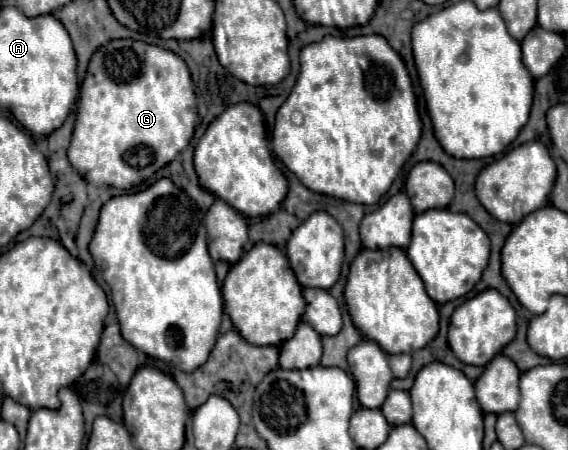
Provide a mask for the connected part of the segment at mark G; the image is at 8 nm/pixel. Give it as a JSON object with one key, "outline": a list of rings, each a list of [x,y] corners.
{"outline":[[[118,39],[98,49],[88,65],[86,79],[80,87],[80,101],[76,111],[76,125],[68,159],[78,173],[92,185],[110,185],[116,189],[130,189],[150,179],[158,169],[168,165],[182,149],[188,147],[194,135],[198,117],[194,83],[186,63],[172,51],[156,45],[146,45],[132,39]]]}

